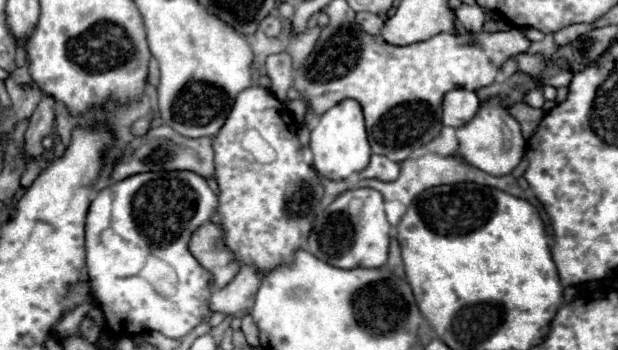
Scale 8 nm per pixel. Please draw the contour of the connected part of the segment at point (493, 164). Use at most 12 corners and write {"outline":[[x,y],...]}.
{"outline":[[498,98],[458,128],[458,156],[510,174],[526,140]]}

